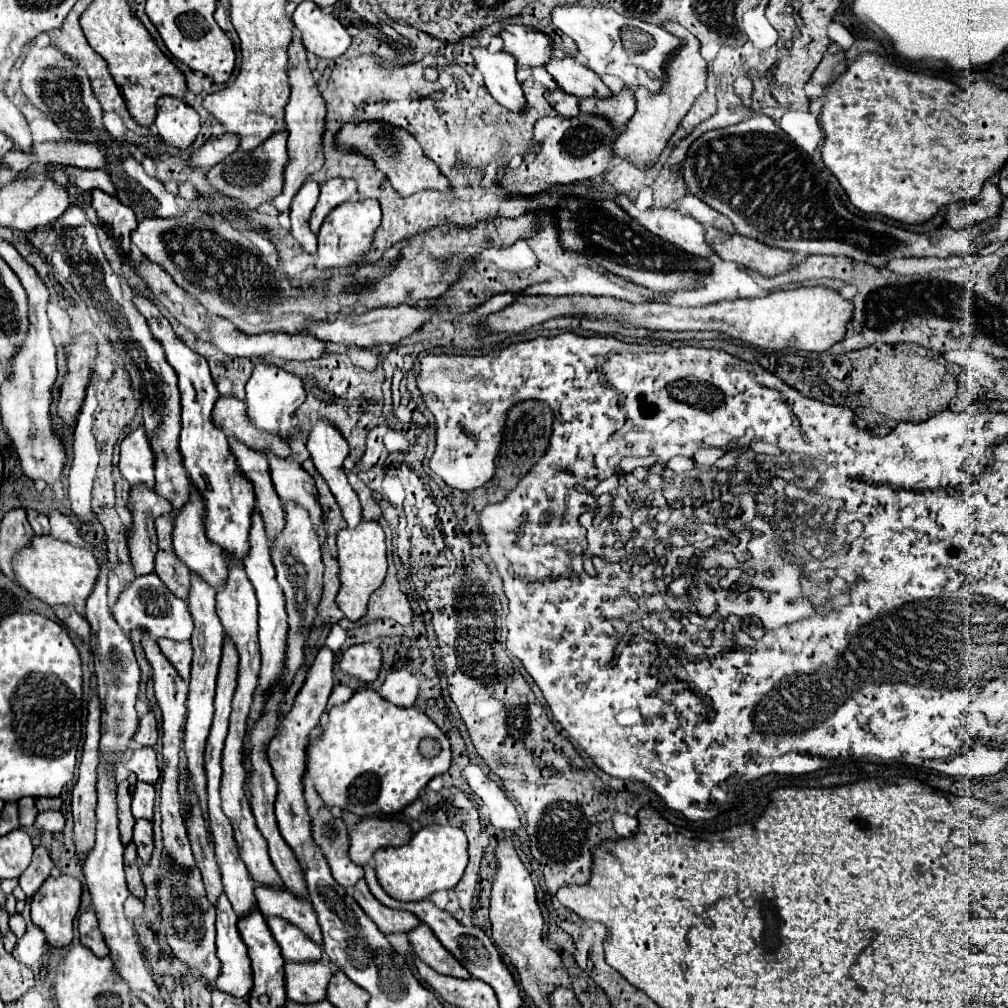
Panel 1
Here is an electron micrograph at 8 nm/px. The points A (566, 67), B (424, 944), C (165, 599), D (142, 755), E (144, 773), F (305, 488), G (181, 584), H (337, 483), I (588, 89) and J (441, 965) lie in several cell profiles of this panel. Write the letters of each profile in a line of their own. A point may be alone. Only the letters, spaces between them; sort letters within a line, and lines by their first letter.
A I
B J
C
D E
F
G
H

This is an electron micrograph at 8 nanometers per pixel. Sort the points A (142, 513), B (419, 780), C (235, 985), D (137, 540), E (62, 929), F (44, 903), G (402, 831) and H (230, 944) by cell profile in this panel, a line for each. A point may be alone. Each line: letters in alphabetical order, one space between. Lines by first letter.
A D
B
C H
E F
G

